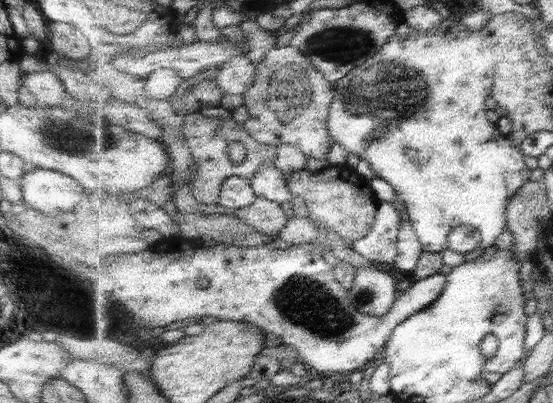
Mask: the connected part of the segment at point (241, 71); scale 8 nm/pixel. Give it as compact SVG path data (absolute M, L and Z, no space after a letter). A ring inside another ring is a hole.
M235 56L231 60L217 66L219 72L215 80L225 95L242 94L247 92L253 82L256 82L256 67L250 56Z

